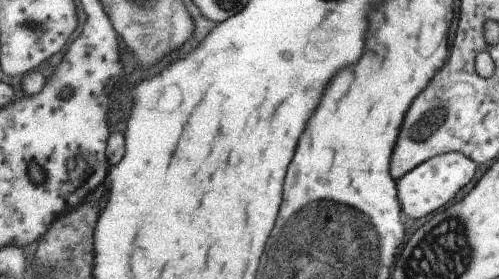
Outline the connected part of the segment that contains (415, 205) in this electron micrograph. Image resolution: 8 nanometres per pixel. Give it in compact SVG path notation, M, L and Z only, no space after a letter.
M448 152L443 153L411 169L397 180L397 201L401 205L405 218L419 219L446 208L447 203L451 201L458 191L461 191L475 175L477 165L461 153Z

